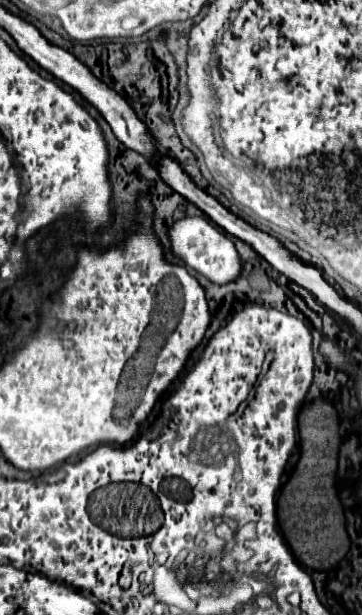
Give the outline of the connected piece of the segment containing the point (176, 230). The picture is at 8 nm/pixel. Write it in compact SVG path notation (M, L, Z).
M184 217L182 221L176 221L168 227L168 239L170 239L170 249L176 257L180 257L190 269L198 271L206 279L218 285L226 285L236 279L240 273L242 261L232 245L232 241L222 235L206 217Z

